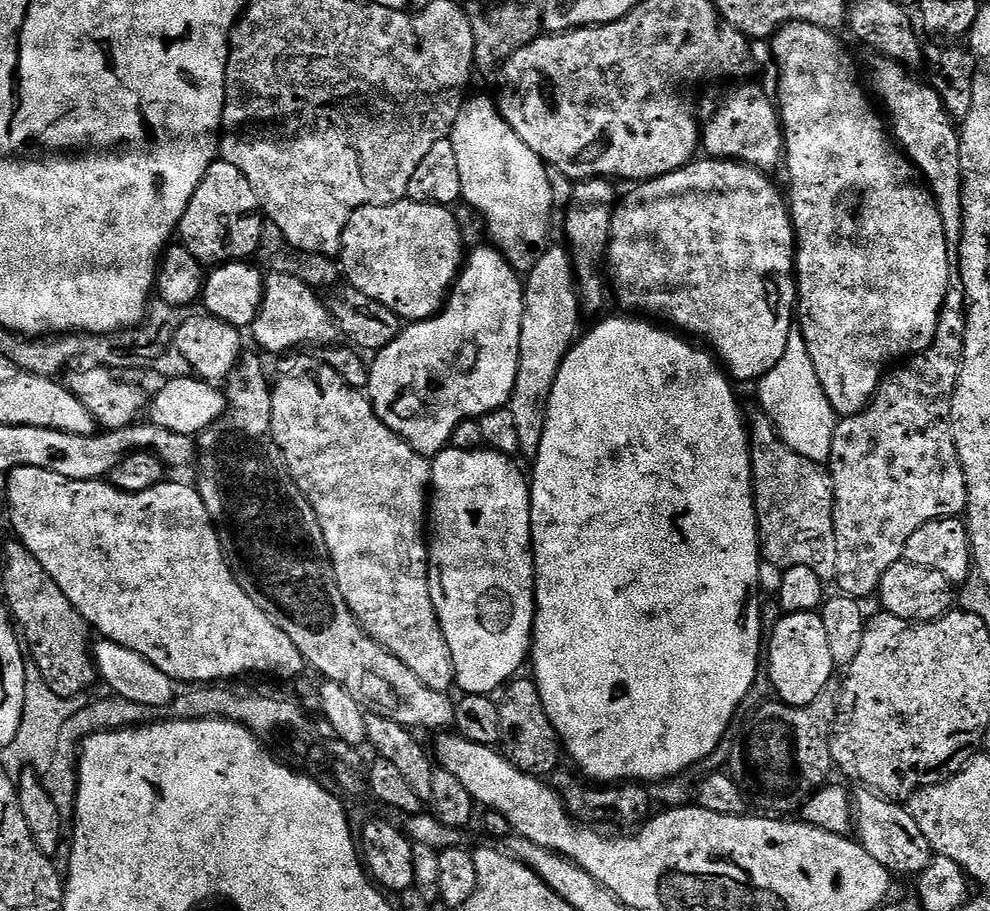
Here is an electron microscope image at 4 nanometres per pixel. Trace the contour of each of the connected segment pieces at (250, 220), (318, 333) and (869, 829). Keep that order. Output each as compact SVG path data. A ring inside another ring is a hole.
M217 158L198 190L194 190L186 214L182 214L178 240L205 266L228 264L232 260L247 261L260 251L260 235L264 233L265 223L258 194L254 194L254 186L246 182L246 174L242 174L238 166L230 166L230 162Z
M268 272L264 278L264 297L260 302L250 333L264 352L286 352L299 344L331 345L338 336L335 319L327 303L320 300L321 293L306 282L294 278L294 274Z
M860 790L854 796L854 836L859 844L887 872L912 872L918 874L926 870L926 866L934 855L926 842L926 834L918 830L918 822L909 814L903 803L893 802L886 796L871 790Z

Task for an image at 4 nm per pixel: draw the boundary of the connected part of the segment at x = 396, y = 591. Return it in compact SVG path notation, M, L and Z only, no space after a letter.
M322 366L313 376L284 376L271 389L272 393L272 433L280 447L282 458L288 467L288 473L294 478L298 490L310 502L314 514L318 514L318 522L322 526L322 534L326 538L328 557L332 559L334 574L338 578L338 590L342 590L342 598L346 598L346 606L356 616L356 621L364 627L369 636L374 637L387 652L394 654L410 671L430 690L448 692L453 687L456 671L454 658L450 658L450 646L446 646L446 634L442 634L442 626L438 622L438 614L434 610L434 602L430 598L430 578L428 577L428 546L426 543L426 509L430 504L430 485L432 483L432 465L425 457L420 456L403 438L394 434L390 426L386 426L376 416L363 391L351 388L329 366Z

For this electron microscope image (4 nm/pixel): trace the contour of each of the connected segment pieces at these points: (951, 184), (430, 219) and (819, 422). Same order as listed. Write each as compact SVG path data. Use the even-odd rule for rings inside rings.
M876 58L872 64L872 84L888 107L890 132L905 156L916 166L936 197L942 214L942 226L949 245L959 245L962 238L962 166L960 165L960 134L948 115L942 98L931 83L915 80L913 73L896 60Z
M407 198L393 204L364 204L357 208L346 222L338 253L347 283L388 307L401 321L435 316L466 259L464 236L452 211L443 204L423 204Z
M792 327L786 354L782 354L774 370L760 377L758 387L763 415L772 420L780 441L807 460L824 464L830 454L830 442L834 442L838 417L830 406L830 398L826 398L826 390L822 390L822 382L818 382L818 370L814 370L814 362L810 362L806 338L802 338L799 327Z

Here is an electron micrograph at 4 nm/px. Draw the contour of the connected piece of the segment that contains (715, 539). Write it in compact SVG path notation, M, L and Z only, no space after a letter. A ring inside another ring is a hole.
M605 315L603 318L597 319L593 323L597 324L588 333L585 331L566 354L566 358L558 370L558 378L554 378L554 386L550 390L550 402L546 410L546 426L542 430L542 446L538 446L538 454L535 456L533 463L536 465L533 466L532 472L530 471L532 565L536 568L536 617L532 623L530 668L532 664L533 673L531 672L531 675L536 681L542 698L542 706L546 706L546 714L554 726L556 735L560 738L567 759L569 756L577 764L575 767L589 781L599 782L601 785L617 782L659 782L667 780L669 777L679 777L686 773L684 771L691 764L693 766L699 765L719 746L720 739L727 733L728 728L732 727L732 722L737 716L740 705L744 703L747 692L754 682L756 671L762 663L760 600L757 599L760 592L758 570L762 563L762 553L760 551L760 529L756 523L756 505L752 495L752 446L746 416L744 420L743 414L740 413L740 404L736 401L736 392L732 389L734 387L733 381L726 375L719 359L707 347L701 346L699 343L693 342L691 339L661 326L659 323L649 322L639 315L620 315L624 316Z

